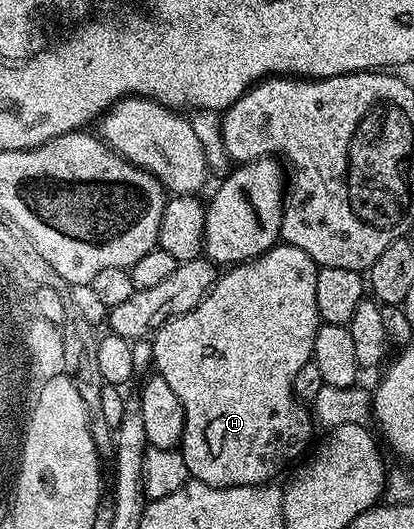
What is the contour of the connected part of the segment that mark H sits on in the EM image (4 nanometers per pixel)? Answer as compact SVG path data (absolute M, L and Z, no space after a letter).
M276 244L272 249L258 258L251 258L249 262L239 262L227 269L226 274L215 281L214 286L206 294L206 298L192 312L188 312L179 318L173 318L165 322L161 328L155 330L152 335L154 348L153 369L172 387L180 404L184 404L184 436L180 453L186 465L187 475L195 482L203 482L209 486L265 486L274 478L286 465L290 458L298 458L302 453L307 453L306 445L310 437L316 431L315 423L312 421L312 414L303 403L294 396L294 381L296 372L304 368L304 364L311 361L314 352L314 341L316 332L320 325L318 309L316 308L316 276L319 272L318 263L308 256L308 252L300 252L300 248L285 244Z

